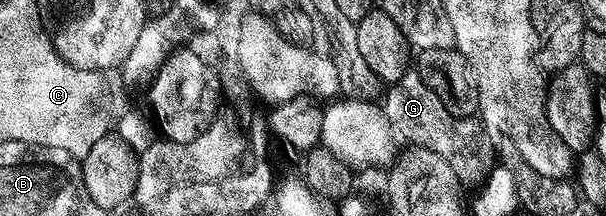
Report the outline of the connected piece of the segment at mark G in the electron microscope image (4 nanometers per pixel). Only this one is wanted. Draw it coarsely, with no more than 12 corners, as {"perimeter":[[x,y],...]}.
{"perimeter":[[414,69],[385,88],[407,144],[440,153],[467,188],[496,143],[481,118],[448,113]]}

